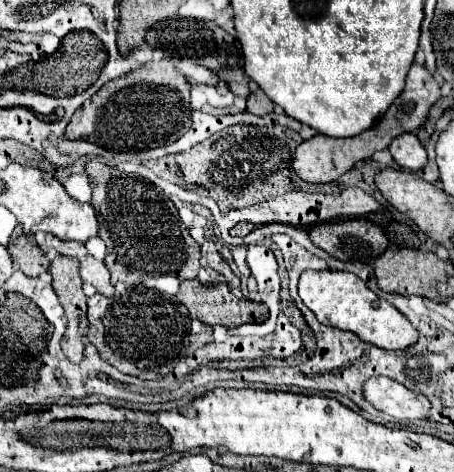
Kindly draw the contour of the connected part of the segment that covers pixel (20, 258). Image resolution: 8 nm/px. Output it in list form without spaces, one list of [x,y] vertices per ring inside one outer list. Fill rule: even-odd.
[[[13,235],[9,239],[9,253],[13,257],[13,263],[29,277],[39,277],[49,269],[47,255],[39,249],[33,235]]]

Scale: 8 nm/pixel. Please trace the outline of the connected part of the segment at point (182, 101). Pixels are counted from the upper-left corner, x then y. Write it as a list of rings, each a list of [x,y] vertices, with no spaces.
[[[161,59],[157,63],[147,63],[137,71],[131,71],[119,79],[103,85],[91,99],[87,99],[71,117],[65,137],[67,139],[83,139],[91,141],[109,151],[145,151],[151,147],[163,145],[171,135],[183,135],[191,125],[191,109],[189,109],[189,87],[181,73],[175,71],[171,59]]]

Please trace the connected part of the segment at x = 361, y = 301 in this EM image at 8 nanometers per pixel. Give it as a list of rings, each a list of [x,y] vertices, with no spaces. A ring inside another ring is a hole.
[[[325,269],[325,271],[305,271],[301,273],[299,279],[299,297],[301,301],[315,313],[315,317],[319,319],[319,323],[323,325],[331,325],[337,329],[345,329],[355,333],[361,341],[377,345],[381,349],[407,349],[409,345],[413,345],[417,341],[417,329],[409,323],[409,319],[405,315],[401,315],[389,301],[385,301],[383,297],[375,295],[361,277],[357,277],[355,273],[349,271],[333,271],[333,269]]]

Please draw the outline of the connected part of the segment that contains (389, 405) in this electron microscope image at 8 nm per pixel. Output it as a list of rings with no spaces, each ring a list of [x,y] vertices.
[[[373,377],[365,383],[365,399],[397,421],[419,421],[429,415],[431,403],[425,395],[413,393],[389,377]]]

